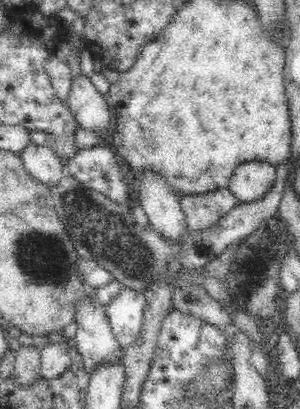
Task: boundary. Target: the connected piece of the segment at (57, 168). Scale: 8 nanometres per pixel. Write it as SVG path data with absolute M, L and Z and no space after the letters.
M30 143L20 154L25 169L36 179L52 188L66 174L61 158L48 144Z

